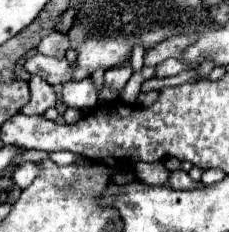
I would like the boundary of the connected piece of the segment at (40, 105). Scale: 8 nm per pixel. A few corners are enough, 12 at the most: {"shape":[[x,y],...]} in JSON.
{"shape":[[32,76],[26,116],[44,114],[58,102],[56,90],[40,76]]}

